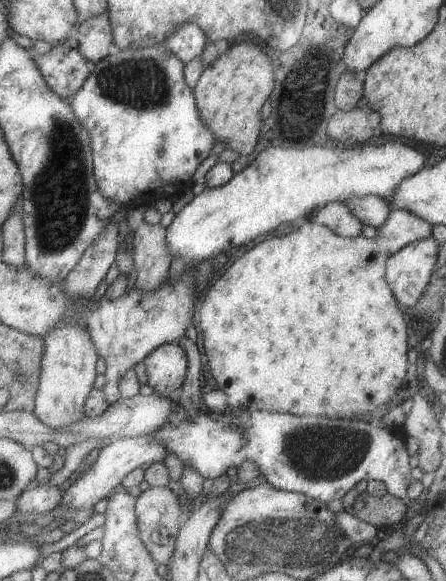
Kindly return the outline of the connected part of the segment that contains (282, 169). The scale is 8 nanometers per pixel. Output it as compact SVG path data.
M388 141L380 145L367 144L345 146L345 148L331 145L322 147L307 147L300 151L282 149L282 147L268 147L261 151L256 159L241 172L234 175L234 179L222 187L205 187L200 194L183 207L167 227L166 241L172 257L182 257L185 266L197 267L200 261L218 257L220 253L246 245L260 235L266 235L278 229L280 225L297 222L299 218L310 216L316 209L326 203L350 201L352 197L378 196L385 201L392 201L398 183L404 177L414 175L426 165L426 158L430 155L422 150L404 145L400 141Z

